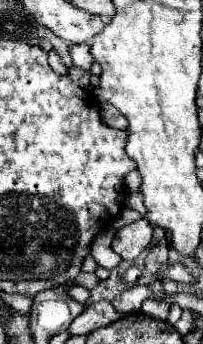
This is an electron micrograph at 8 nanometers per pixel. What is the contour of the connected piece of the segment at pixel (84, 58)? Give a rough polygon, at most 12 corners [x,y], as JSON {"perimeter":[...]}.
{"perimeter":[[74,44],[70,54],[74,66],[90,70],[88,44]]}

